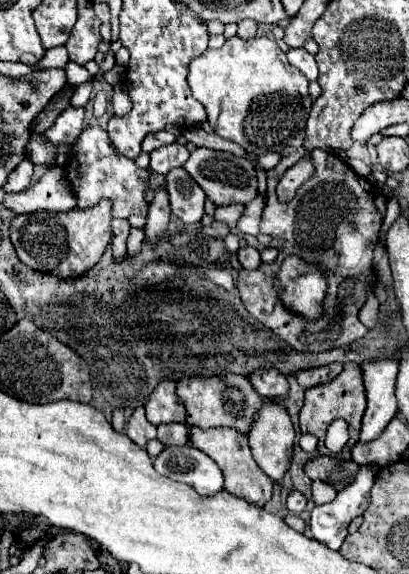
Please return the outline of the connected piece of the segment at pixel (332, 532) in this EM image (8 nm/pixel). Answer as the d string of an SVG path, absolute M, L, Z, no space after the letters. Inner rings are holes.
M362 466L356 480L348 488L338 492L332 502L312 510L310 530L318 542L326 544L330 550L340 550L348 534L348 524L356 516L362 516L368 508L374 476L376 474L370 470L370 466Z

